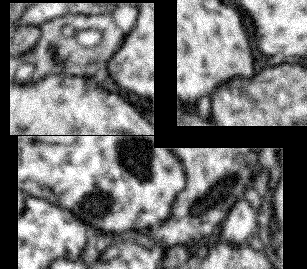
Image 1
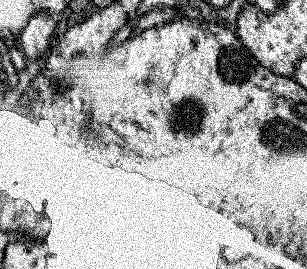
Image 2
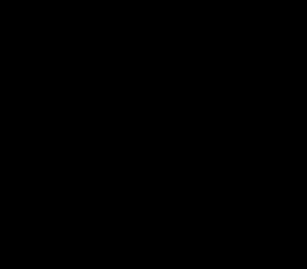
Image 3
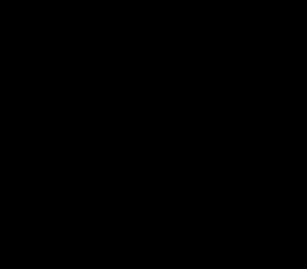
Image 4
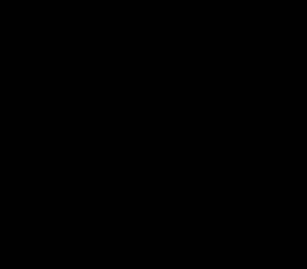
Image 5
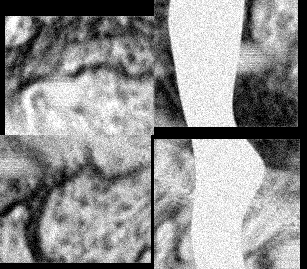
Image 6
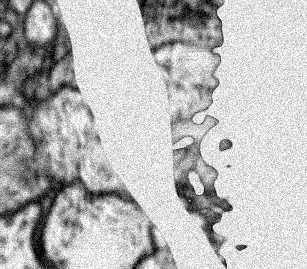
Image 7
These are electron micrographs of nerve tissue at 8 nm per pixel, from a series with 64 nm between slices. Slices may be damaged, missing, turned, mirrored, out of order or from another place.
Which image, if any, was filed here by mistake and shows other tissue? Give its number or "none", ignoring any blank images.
none

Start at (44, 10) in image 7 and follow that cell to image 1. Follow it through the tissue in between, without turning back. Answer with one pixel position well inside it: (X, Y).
(239, 224)

